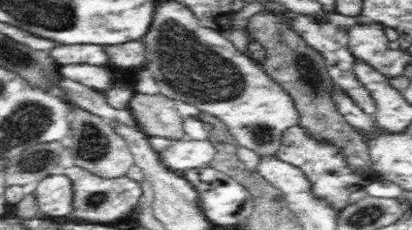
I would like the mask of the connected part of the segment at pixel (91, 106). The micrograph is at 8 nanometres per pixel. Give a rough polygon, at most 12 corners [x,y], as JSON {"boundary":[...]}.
{"boundary":[[63,78],[54,83],[70,104],[94,116],[135,125],[128,109],[115,110],[104,94]]}

